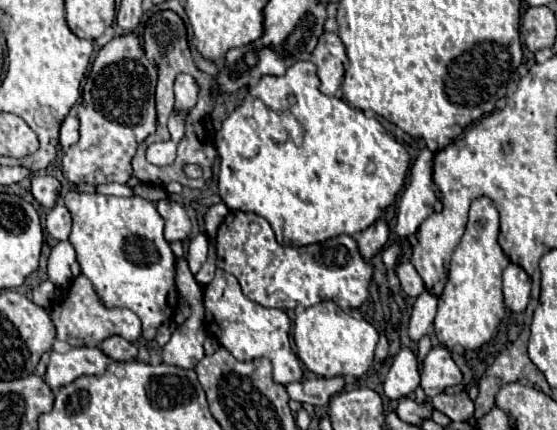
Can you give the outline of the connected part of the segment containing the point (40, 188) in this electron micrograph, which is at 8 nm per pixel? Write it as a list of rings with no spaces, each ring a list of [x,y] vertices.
[[[33,175],[31,179],[31,191],[33,197],[47,209],[53,209],[57,199],[59,199],[59,191],[61,191],[61,183],[51,177],[51,175]]]

